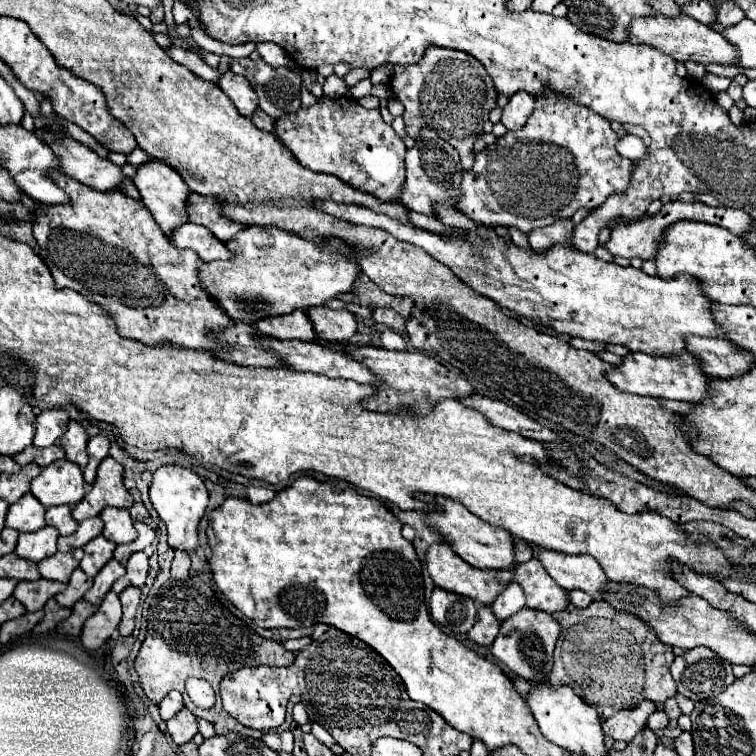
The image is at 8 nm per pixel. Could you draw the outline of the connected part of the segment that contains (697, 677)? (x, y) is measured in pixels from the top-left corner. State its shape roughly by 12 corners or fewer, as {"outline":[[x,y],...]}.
{"outline":[[708,648],[676,656],[670,672],[694,702],[724,692],[736,678]]}

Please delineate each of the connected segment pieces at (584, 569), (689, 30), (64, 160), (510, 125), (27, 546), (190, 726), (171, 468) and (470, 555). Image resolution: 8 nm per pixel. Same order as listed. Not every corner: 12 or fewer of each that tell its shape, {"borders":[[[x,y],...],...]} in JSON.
{"borders":[[[534,548],[566,590],[604,600],[608,576],[590,554]],[[636,18],[630,42],[674,60],[738,66],[738,48],[690,18]],[[68,138],[52,146],[64,174],[100,192],[122,190],[122,168]],[[528,92],[514,94],[504,106],[502,124],[520,130],[534,112]],[[58,530],[22,532],[14,552],[40,562],[56,554]],[[182,708],[168,722],[172,740],[180,746],[198,732],[198,718]],[[160,466],[150,500],[168,544],[198,548],[208,490],[194,470]],[[450,498],[428,514],[468,564],[510,570],[514,536]]]}

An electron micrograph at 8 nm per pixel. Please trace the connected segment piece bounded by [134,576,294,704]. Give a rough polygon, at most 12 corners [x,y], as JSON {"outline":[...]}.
{"outline":[[202,578],[168,580],[134,668],[158,704],[188,676],[294,654],[244,628]]}

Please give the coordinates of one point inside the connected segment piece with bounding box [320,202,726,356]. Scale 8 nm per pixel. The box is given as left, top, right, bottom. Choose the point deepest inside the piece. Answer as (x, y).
(575, 293)

